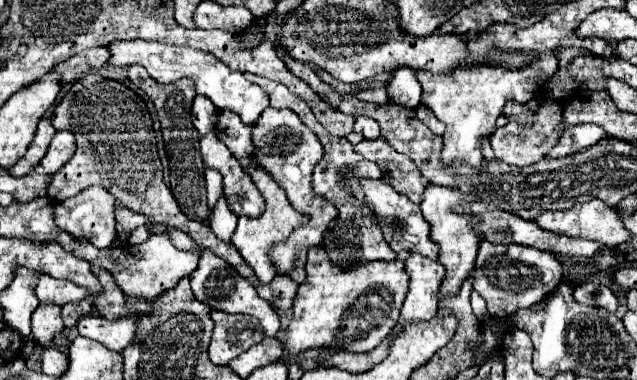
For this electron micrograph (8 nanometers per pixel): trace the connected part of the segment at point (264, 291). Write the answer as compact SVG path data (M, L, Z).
M90 74L84 80L72 84L62 102L56 106L50 122L56 130L72 132L78 144L68 164L64 164L64 168L52 176L52 182L48 186L50 200L62 202L70 196L76 196L84 188L98 184L116 198L116 204L126 206L132 212L144 214L148 218L146 222L148 230L152 226L172 226L180 228L182 232L188 232L188 236L200 248L206 248L216 256L222 256L230 266L234 266L236 272L256 288L258 296L266 298L274 308L290 310L290 304L296 298L298 290L298 284L290 276L274 276L270 284L260 282L232 244L218 240L206 224L188 220L188 216L180 212L170 188L164 184L162 164L156 146L156 132L152 128L150 112L146 108L144 98L138 96L132 88L124 86L118 80L108 80L108 78L96 80L96 76Z

